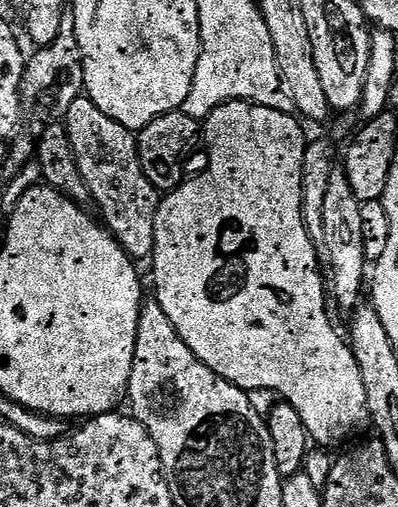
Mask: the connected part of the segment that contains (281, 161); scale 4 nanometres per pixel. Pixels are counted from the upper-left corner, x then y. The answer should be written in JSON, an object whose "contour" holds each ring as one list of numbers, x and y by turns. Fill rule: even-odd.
{"contour":[[238,101,236,103,224,103,219,105,211,114,208,119,203,123,203,139,209,142,209,164,205,167,205,172,202,175,186,178,185,182,181,186,174,189,174,191,168,192,162,198,161,203,157,206,157,216,155,217,155,249,151,256,151,264,153,263,153,287,155,292,155,298,157,304,163,309,163,313,167,313,167,317,171,321,171,325,175,325,177,335,183,340,186,345,191,349,191,353,195,353,195,357,199,357,201,363,205,363,210,369,214,371,219,377,223,377,228,383,233,383,235,386,240,387,242,391,246,393,254,393,253,391,278,391,280,398,291,404,295,410,298,411,299,417,303,417,303,425,307,425,307,433,310,440,314,444,320,445,325,449,333,449,336,443,341,443,344,439,352,437,356,431,361,431,366,426,370,426,371,420,369,418,369,410,367,409,367,389,363,385,363,377,359,377,359,365,355,361,353,356,353,348,343,338,339,332,333,328,333,323,329,320,329,311,325,308,325,299,327,303,327,279,324,274,321,275,317,272,317,255,319,259,319,247,314,243,313,238,309,235,307,225,303,221,303,209,301,208,301,178,303,177,303,153,307,146,307,138,301,132,301,127,296,123,298,120,294,118,292,114,278,111,275,107,261,107,258,103,250,103,248,101]]}

